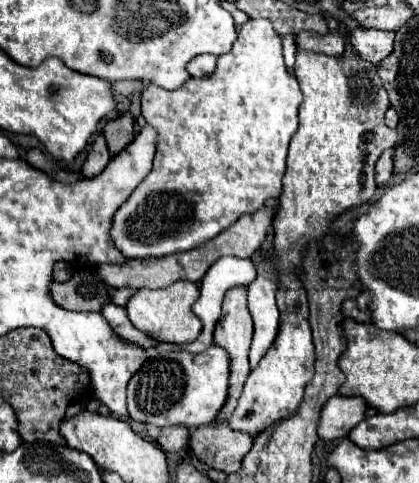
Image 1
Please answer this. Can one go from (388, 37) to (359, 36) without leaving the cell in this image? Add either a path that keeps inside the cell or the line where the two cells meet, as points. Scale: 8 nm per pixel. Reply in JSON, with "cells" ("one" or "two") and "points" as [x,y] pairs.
{"cells":"one","points":[[374,41]]}

